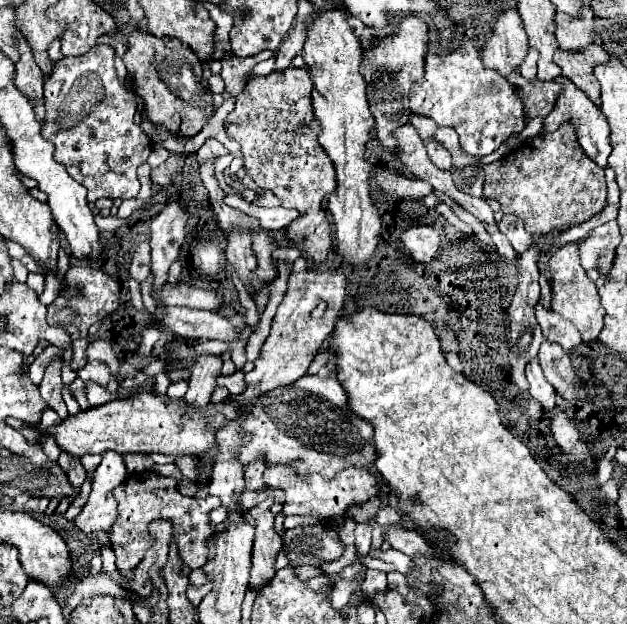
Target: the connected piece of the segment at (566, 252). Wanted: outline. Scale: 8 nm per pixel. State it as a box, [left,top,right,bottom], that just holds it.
[548,243,604,343]

